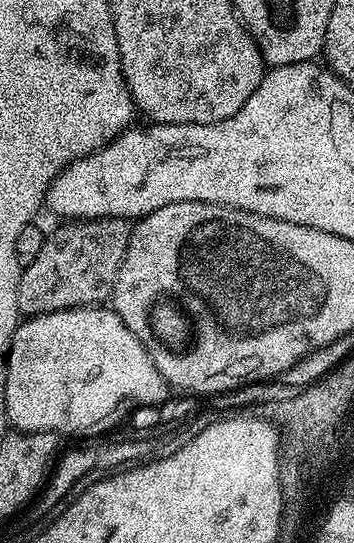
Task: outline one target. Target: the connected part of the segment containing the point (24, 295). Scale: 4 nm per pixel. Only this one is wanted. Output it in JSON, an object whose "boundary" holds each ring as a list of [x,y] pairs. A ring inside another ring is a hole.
{"boundary":[[[96,218],[93,220],[70,220],[58,224],[54,231],[46,234],[44,245],[36,260],[28,264],[18,275],[18,308],[23,315],[33,316],[77,310],[79,306],[98,306],[111,297],[118,282],[118,273],[130,243],[131,223],[124,218]]]}

